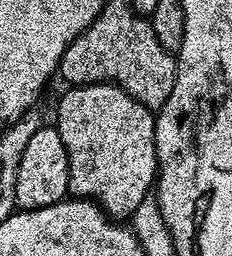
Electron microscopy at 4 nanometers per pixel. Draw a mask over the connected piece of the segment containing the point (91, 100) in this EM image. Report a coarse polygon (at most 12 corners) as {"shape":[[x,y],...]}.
{"shape":[[69,86],[55,125],[70,191],[132,219],[157,177],[154,111]]}

